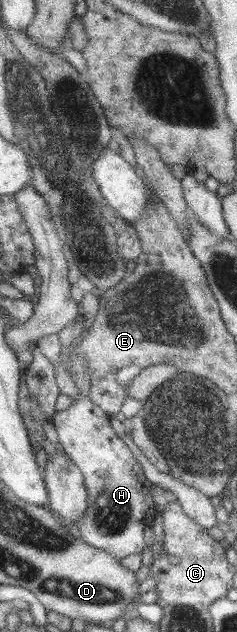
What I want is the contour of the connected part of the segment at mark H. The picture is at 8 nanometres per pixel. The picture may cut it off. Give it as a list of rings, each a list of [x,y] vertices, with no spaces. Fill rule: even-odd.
[[[70,353],[67,365],[78,395],[65,411],[55,412],[51,422],[58,435],[58,448],[70,457],[85,479],[89,501],[86,513],[77,525],[79,539],[91,547],[106,551],[115,559],[133,553],[139,554],[145,546],[143,531],[159,514],[150,494],[152,483],[145,477],[126,443],[117,437],[109,426],[109,415],[89,400],[90,383],[89,376],[84,371],[85,360]]]

